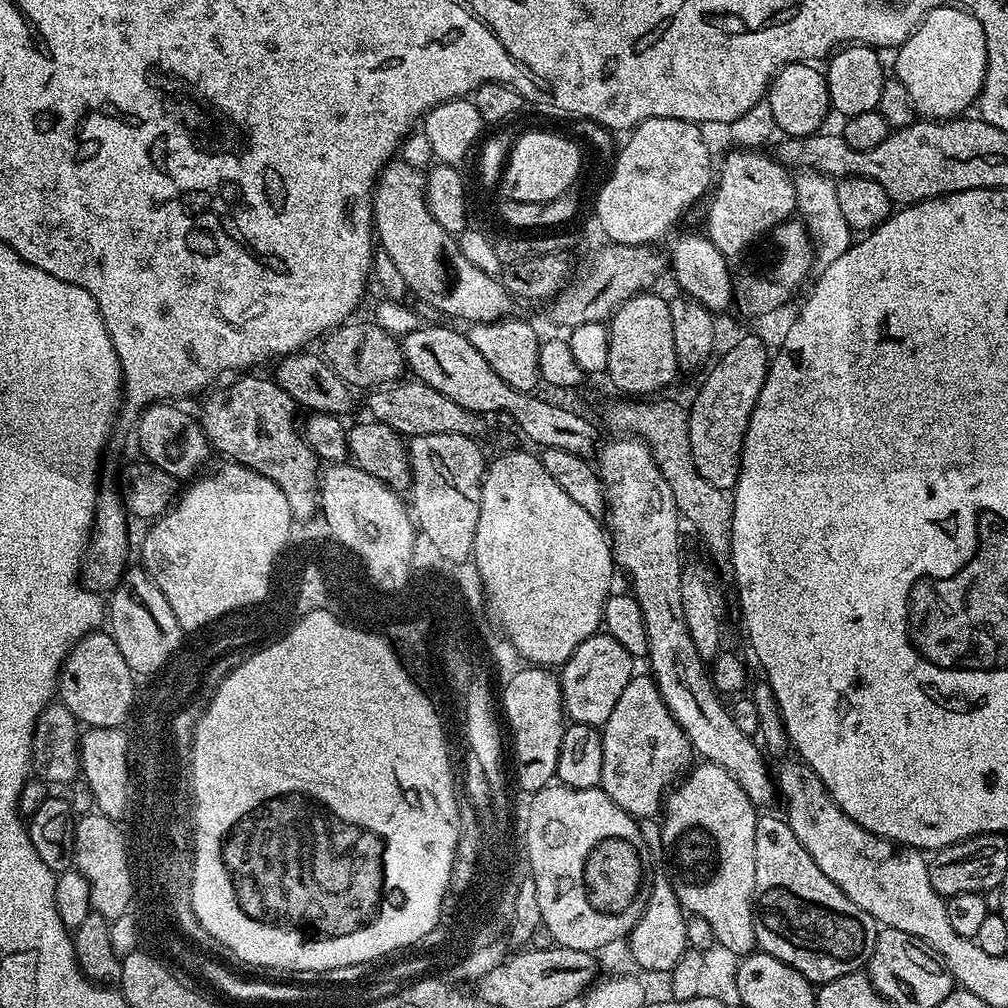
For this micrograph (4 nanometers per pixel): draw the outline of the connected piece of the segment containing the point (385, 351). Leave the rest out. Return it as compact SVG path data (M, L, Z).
M348 322L332 329L323 337L322 359L328 367L342 377L353 389L372 390L377 386L397 383L405 375L404 349L395 335L382 329L375 322L356 324Z

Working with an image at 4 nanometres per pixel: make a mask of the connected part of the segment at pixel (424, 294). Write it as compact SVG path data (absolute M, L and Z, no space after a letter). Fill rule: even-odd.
M396 158L389 162L376 179L376 188L372 192L372 223L374 236L379 247L390 254L391 261L405 279L409 293L420 300L425 300L432 308L437 308L444 316L453 316L456 320L468 320L469 325L489 324L495 320L505 319L509 315L508 300L510 293L496 276L486 274L474 266L462 254L459 239L453 233L442 230L428 209L428 201L424 199L425 173L414 166L406 166L406 162Z

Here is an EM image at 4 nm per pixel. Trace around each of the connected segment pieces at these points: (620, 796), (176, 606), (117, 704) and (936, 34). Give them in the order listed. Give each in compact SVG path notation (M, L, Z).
M633 675L626 690L622 690L622 698L618 698L618 706L614 706L614 714L610 714L608 721L602 725L602 735L599 787L630 815L655 817L661 811L666 793L689 771L694 753L691 742L682 726L678 726L674 714L670 714L651 675Z
M224 462L221 468L207 472L205 471L199 478L193 479L187 485L189 488L185 492L183 489L179 493L174 506L169 508L164 515L157 516L151 521L150 527L152 529L144 536L143 571L152 579L152 583L158 586L158 590L162 590L162 594L166 594L166 602L170 602L170 610L174 610L174 618L178 618L178 622L183 621L184 625L202 624L205 620L209 620L209 617L216 616L217 613L236 608L239 604L249 604L249 601L265 596L269 564L272 563L272 556L275 555L277 547L283 544L284 532L287 532L287 527L290 524L289 505L286 496L282 494L282 490L278 490L278 486L274 486L274 482L270 482L270 478L262 478L262 474L235 462Z
M104 630L88 633L68 651L64 666L60 669L58 677L58 696L70 714L76 716L81 725L88 728L112 728L123 725L133 715L134 704L132 699L136 696L136 684L132 667L122 658L122 650L114 642L111 634Z
M963 7L927 9L926 17L917 28L906 38L906 42L895 49L896 72L895 79L906 86L912 105L921 117L934 120L951 120L959 117L968 107L977 103L981 90L984 88L984 75L988 65L986 54L986 34L982 30L982 22L974 18Z

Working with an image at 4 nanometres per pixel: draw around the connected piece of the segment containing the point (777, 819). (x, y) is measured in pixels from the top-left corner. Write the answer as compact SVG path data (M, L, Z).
M761 815L756 822L756 829L754 830L754 886L752 887L752 921L754 922L754 930L756 931L756 943L759 951L768 952L774 958L778 958L782 962L786 962L794 970L802 973L806 979L812 981L813 985L819 986L830 982L834 978L842 978L842 974L850 974L851 972L859 972L867 965L868 960L871 958L871 952L874 950L876 935L878 931L878 923L866 911L860 909L854 904L818 868L814 862L814 858L807 853L802 845L799 844L798 838L794 836L794 832L789 826L788 821L783 815L778 816L764 816Z

